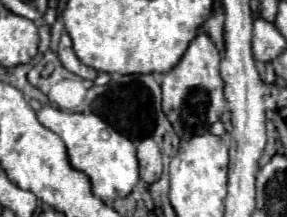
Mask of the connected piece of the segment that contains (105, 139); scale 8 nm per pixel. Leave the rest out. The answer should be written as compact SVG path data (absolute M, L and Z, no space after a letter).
M44 106L38 112L38 120L42 126L46 126L64 140L70 154L70 164L76 170L82 170L90 178L92 192L100 200L126 198L132 192L132 188L138 184L136 144L119 134L96 114L64 112L52 106Z

